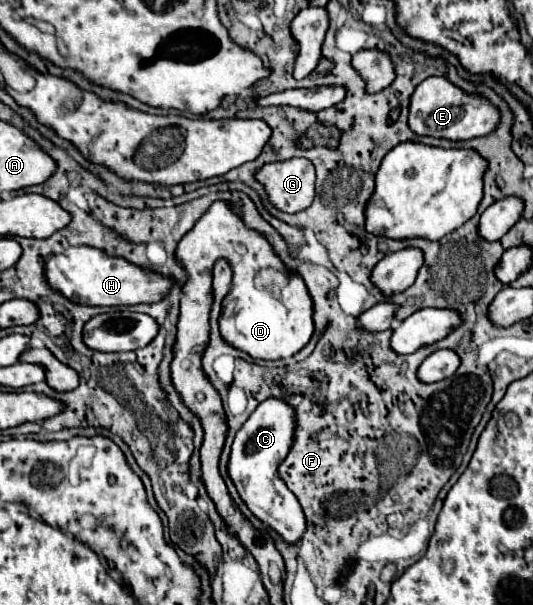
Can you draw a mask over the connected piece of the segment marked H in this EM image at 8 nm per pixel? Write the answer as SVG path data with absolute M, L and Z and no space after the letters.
M70 246L60 254L48 256L44 264L44 276L50 288L54 288L66 300L86 306L124 306L158 302L172 286L172 280L166 276L158 276L140 266L134 266L124 258L106 256L98 248L90 246Z

